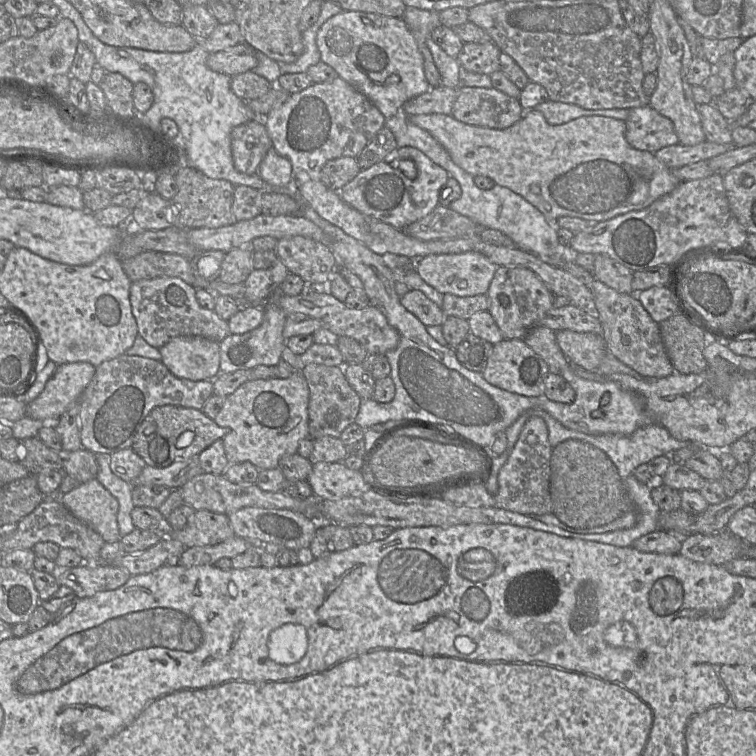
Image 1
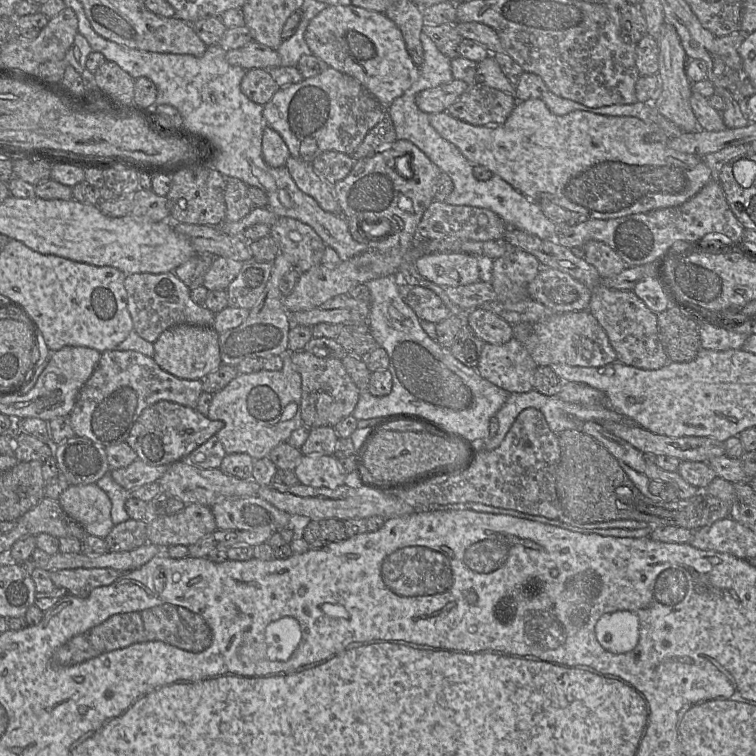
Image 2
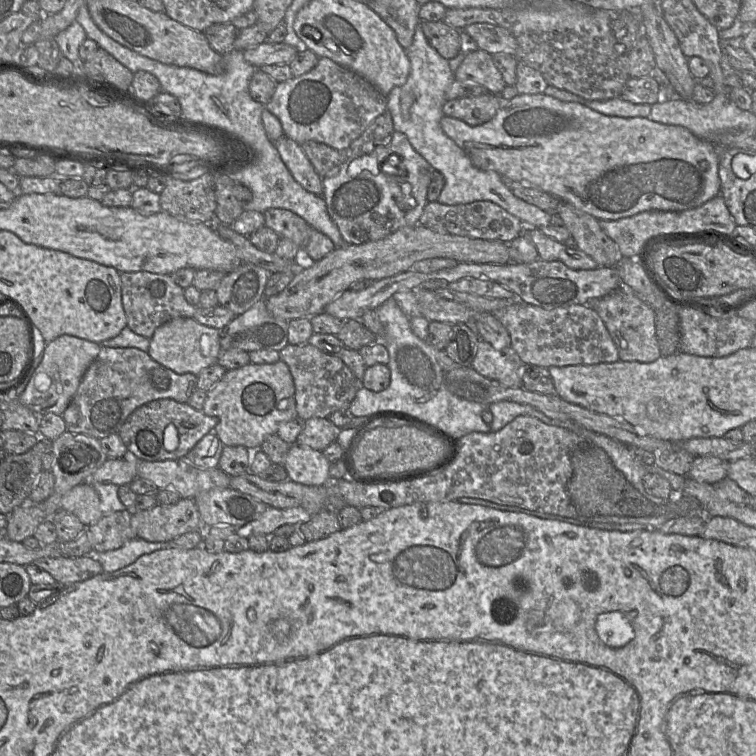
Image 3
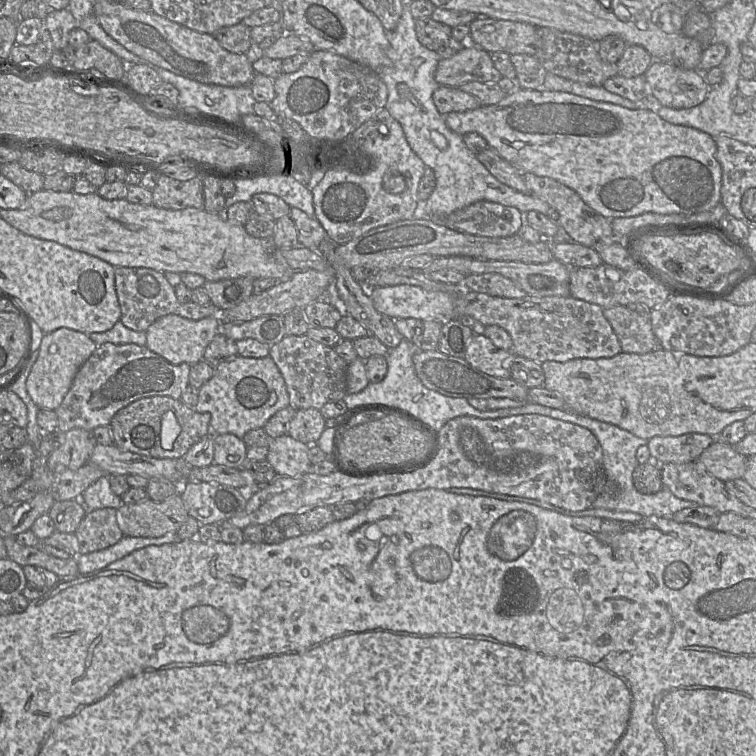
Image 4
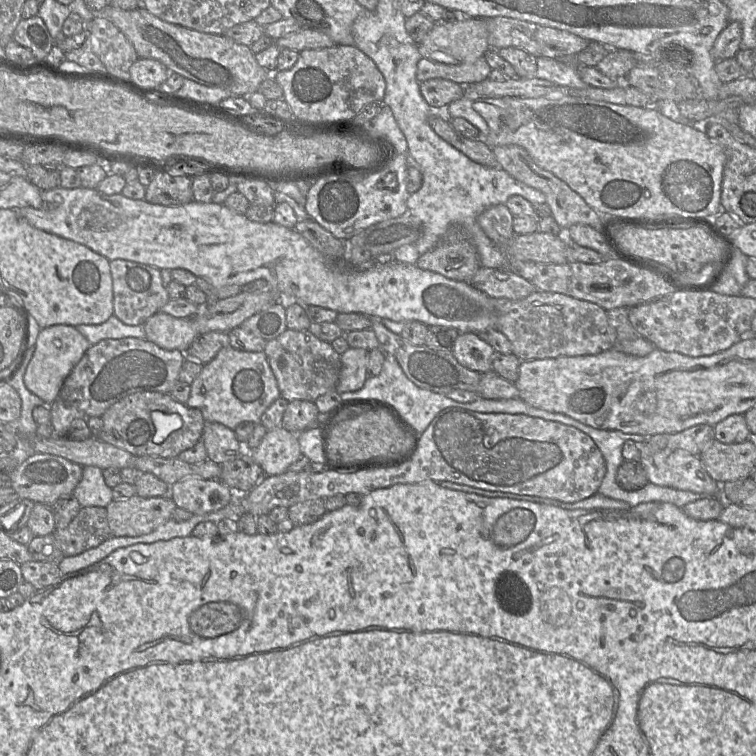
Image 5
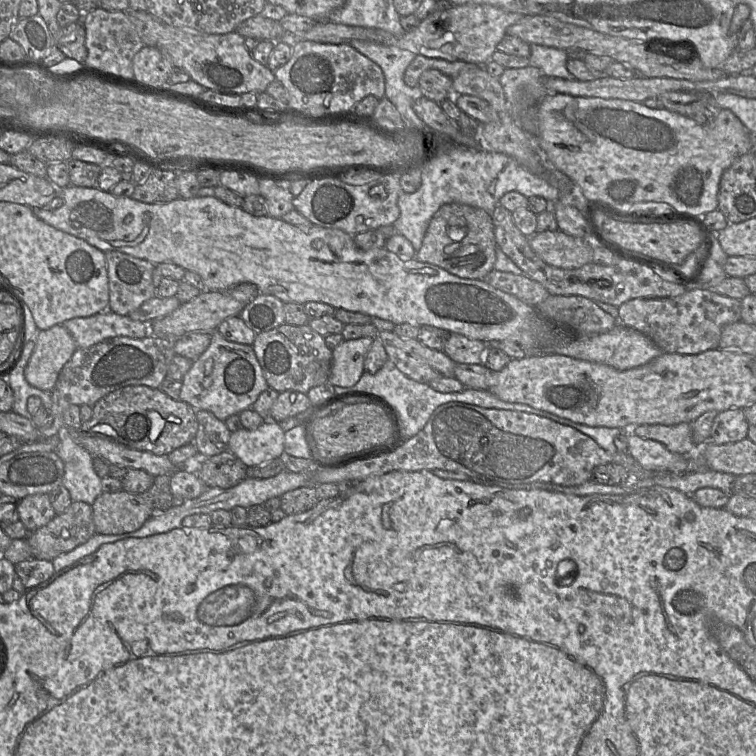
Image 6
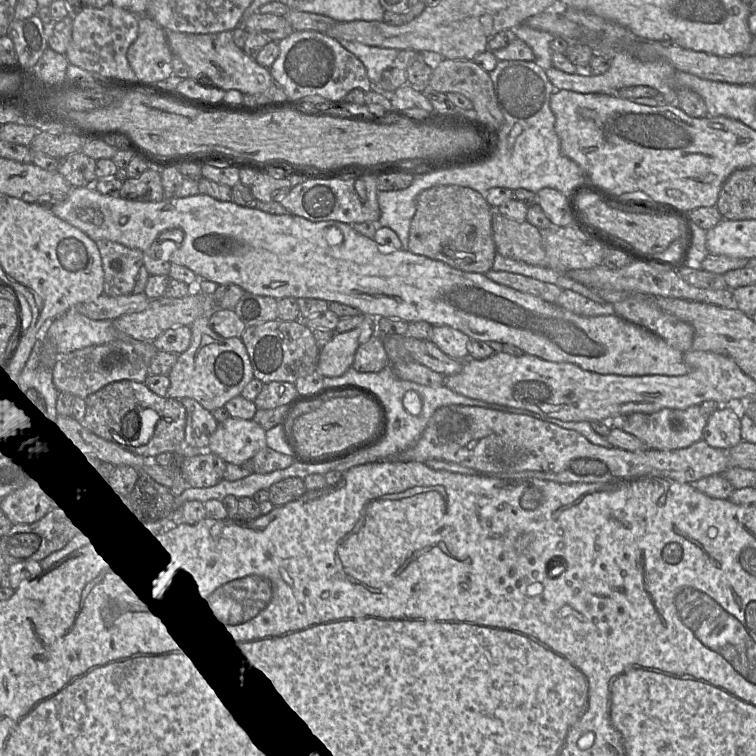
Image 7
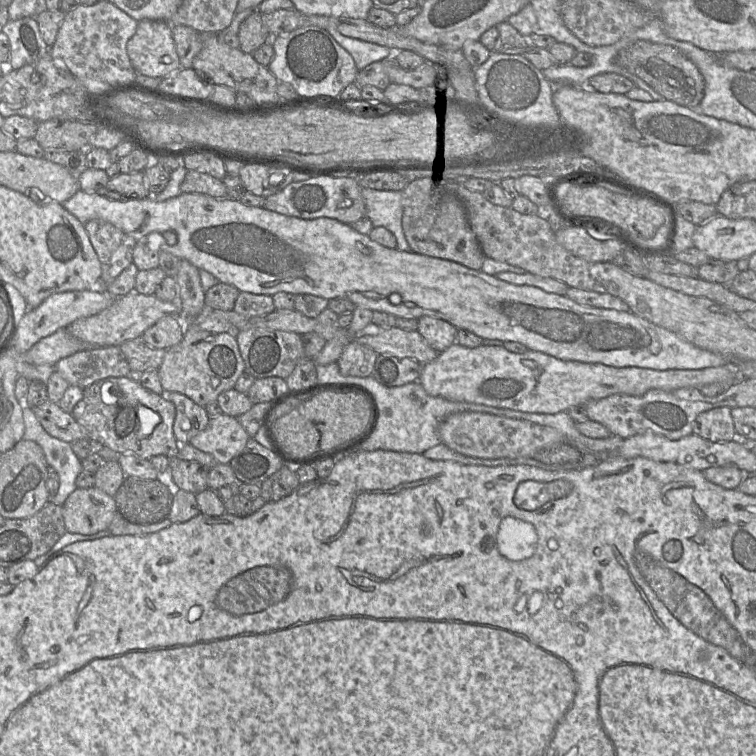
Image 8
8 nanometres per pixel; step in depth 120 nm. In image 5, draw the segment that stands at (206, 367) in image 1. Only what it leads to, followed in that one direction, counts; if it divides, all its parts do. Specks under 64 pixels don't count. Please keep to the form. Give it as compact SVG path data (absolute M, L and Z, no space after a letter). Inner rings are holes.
M159 312L143 324L146 339L165 350L187 351L200 335L194 319L176 318Z

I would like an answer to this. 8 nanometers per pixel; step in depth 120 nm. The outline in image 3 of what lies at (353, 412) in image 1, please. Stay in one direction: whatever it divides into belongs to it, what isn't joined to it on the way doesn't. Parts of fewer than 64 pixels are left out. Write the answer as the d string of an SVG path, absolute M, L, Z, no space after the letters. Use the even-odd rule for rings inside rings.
M309 342L300 345L288 343L279 351L279 356L292 374L297 415L303 420L313 417L328 418L335 411L349 409L357 391L363 387L362 381L338 355L325 353Z

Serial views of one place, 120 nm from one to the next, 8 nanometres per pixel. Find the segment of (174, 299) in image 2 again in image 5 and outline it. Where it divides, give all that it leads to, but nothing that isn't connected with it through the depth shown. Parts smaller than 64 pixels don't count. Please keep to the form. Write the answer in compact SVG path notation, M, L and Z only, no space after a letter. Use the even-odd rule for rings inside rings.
M124 259L111 260L109 266L112 277L113 313L123 323L143 325L148 318L159 313L170 300L158 268Z

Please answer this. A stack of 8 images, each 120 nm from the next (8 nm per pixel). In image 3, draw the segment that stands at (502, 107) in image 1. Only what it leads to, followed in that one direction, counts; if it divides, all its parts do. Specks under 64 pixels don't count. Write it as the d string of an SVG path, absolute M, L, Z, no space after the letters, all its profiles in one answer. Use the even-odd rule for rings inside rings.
M488 92L474 97L447 100L442 111L446 116L460 119L470 126L478 126L491 120L503 102L500 95Z

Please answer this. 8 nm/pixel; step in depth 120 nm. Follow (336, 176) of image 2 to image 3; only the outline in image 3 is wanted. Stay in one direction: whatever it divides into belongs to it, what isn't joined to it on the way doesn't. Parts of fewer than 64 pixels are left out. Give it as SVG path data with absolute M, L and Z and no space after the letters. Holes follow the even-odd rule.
M306 141L299 145L321 178L337 174L344 162L344 152L326 144Z

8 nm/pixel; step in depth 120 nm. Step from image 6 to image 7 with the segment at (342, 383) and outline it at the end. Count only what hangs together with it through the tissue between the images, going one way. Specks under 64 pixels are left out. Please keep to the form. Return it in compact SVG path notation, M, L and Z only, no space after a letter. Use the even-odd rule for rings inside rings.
M364 316L356 328L334 333L332 339L320 349L317 371L323 377L338 377L351 368L357 348L378 334L376 319Z

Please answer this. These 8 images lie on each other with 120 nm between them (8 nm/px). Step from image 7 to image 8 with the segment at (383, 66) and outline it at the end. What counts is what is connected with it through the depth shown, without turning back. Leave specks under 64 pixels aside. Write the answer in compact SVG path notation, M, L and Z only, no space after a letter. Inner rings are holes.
M334 28L326 30L353 57L358 71L373 62L391 59L393 56L393 50L386 46L345 36Z

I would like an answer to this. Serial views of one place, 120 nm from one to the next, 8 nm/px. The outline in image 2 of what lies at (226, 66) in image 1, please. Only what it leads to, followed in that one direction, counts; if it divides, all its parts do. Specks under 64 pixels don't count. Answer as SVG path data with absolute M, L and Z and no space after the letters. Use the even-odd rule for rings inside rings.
M254 40L241 48L227 51L226 59L229 64L245 70L281 66L278 50Z

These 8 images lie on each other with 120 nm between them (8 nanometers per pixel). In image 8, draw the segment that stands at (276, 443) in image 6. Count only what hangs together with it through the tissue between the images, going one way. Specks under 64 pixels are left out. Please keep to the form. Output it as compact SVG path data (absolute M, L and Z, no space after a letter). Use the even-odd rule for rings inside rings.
M222 413L211 417L207 428L191 438L188 444L211 454L219 464L229 464L249 439L237 418Z

